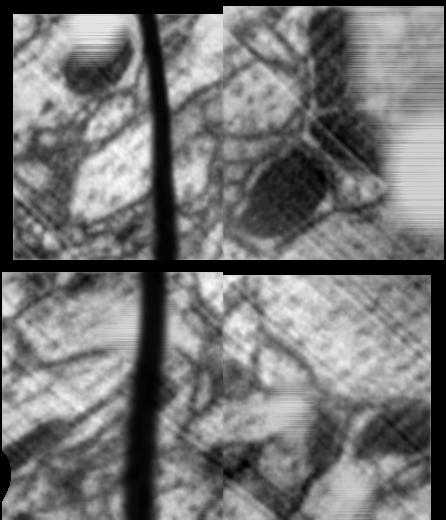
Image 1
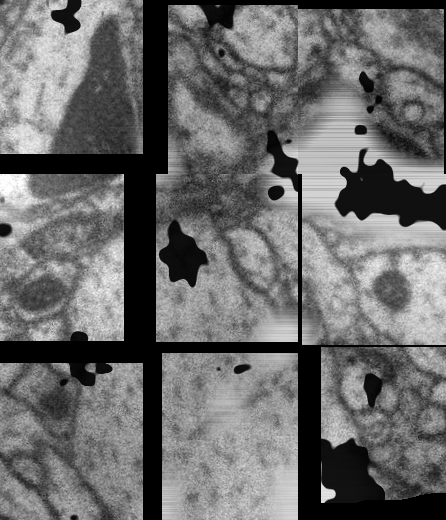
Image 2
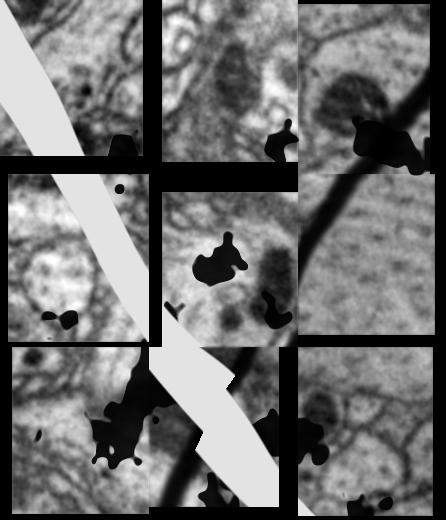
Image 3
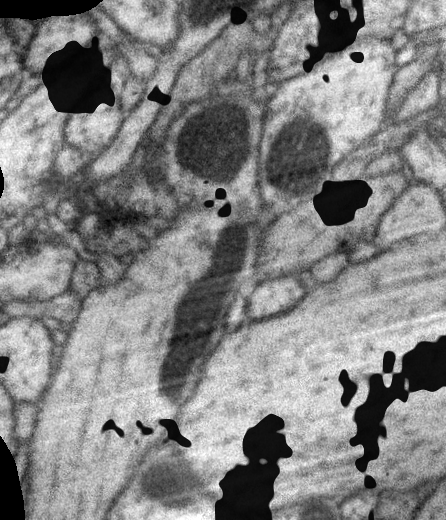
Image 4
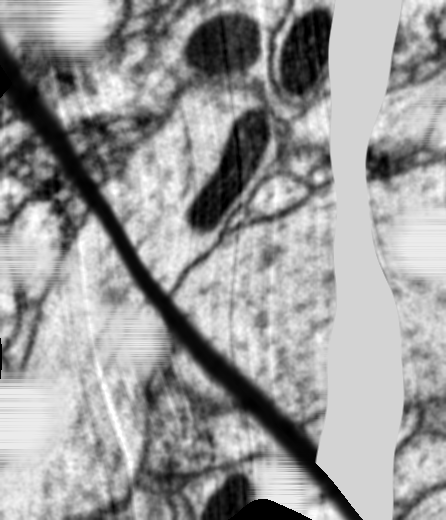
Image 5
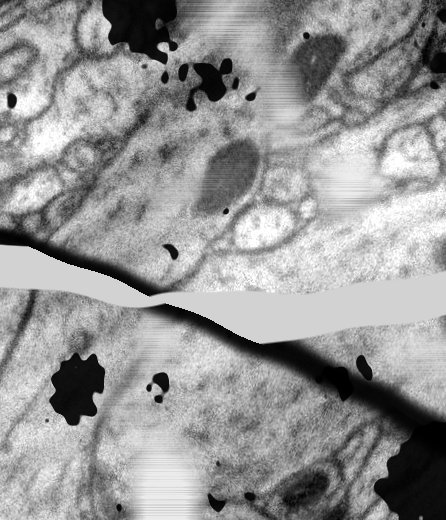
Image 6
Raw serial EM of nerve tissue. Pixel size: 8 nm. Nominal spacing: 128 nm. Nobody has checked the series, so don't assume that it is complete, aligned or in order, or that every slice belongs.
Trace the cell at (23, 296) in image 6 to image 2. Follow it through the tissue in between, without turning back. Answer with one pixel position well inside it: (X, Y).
(262, 34)

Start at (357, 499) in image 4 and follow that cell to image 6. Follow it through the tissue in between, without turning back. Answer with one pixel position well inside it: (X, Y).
(356, 451)

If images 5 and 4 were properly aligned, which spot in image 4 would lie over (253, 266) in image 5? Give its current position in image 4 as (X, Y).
(272, 355)

